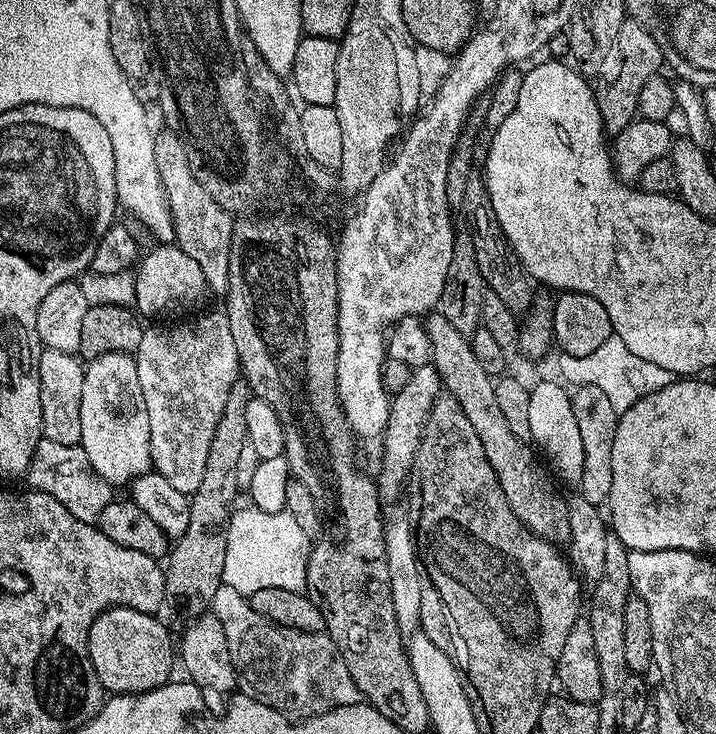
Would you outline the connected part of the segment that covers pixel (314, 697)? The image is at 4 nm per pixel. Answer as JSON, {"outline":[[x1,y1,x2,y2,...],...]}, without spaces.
{"outline":[[223,583,214,594,211,615,222,622,232,661,247,691,289,718,326,714,338,706,361,703,362,697,336,644,324,632,303,632,270,622,252,608,249,597]]}

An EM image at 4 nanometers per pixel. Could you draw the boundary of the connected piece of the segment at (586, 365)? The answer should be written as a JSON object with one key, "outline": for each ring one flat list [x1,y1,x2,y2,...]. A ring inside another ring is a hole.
{"outline":[[614,334,610,338,606,338,606,342,602,342,602,346,598,346,598,350,594,350,594,354,561,355,559,359,560,368,564,371,565,378,563,377,563,379,569,385,598,386,598,390,602,390,602,394,606,394,610,406,614,406,614,410,618,414,630,410,630,406,634,406,634,402,646,398,646,394,654,394,654,390,662,390,662,386,670,386,674,382,670,370,662,370,662,366,654,366,654,362,646,362,646,358,638,358,638,354,629,350,626,342,622,342,622,338,618,338]]}

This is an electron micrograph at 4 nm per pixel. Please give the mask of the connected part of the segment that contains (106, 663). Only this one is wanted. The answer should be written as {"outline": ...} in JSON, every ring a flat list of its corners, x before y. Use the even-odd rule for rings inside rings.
{"outline":[[108,608,105,612,101,612,100,617,90,626,90,630,88,631,88,657,94,666,94,670,98,674,98,682,104,687,105,693,118,696,140,696,144,692,161,688,163,684,169,683,171,676,168,675,172,672,172,660,174,664,174,636,172,640,171,634,168,633,167,626,159,620,160,618,159,615,143,612,142,610,134,610,133,608]]}

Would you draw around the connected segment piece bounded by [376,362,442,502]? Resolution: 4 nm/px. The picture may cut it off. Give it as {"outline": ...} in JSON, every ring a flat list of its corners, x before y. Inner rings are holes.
{"outline":[[429,362,422,367,413,369,412,376,404,389,393,395,389,403,384,435,380,438,382,443,382,470,377,475,377,488,381,497,388,502,399,499,398,494,403,486,407,485,409,473,412,469,414,456,425,432,426,422,429,420,430,410,442,390,440,375]]}

